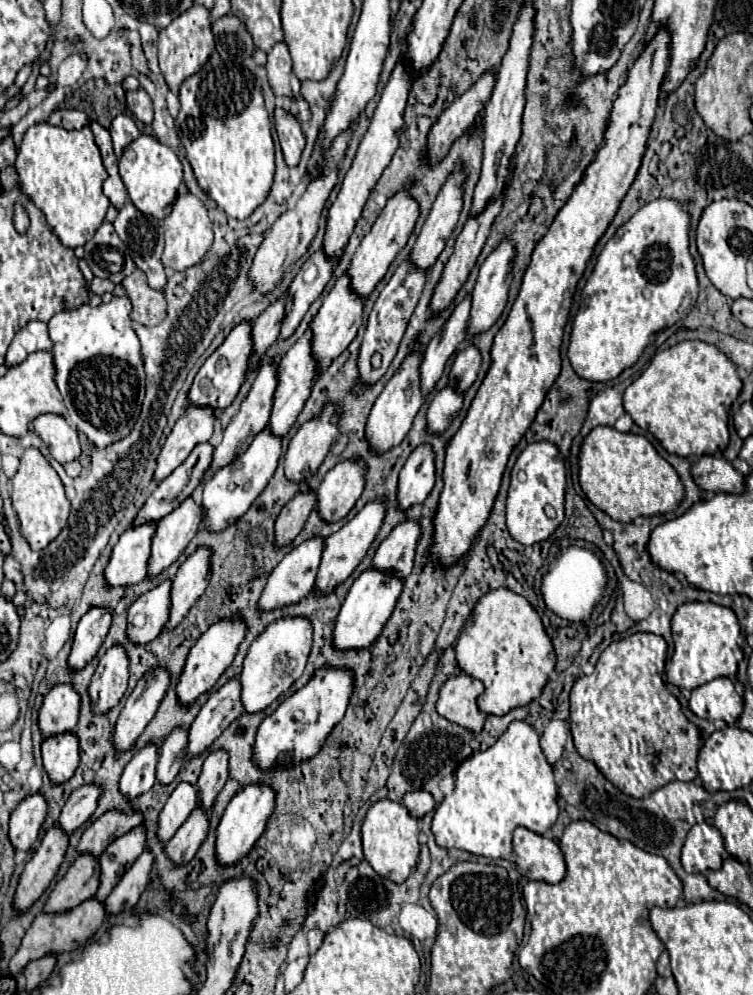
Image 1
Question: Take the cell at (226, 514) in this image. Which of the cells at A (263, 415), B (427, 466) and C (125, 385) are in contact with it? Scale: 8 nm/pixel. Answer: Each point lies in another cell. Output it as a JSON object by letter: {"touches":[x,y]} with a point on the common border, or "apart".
{"A":{"touches":[237,455]},"B":"apart","C":"apart"}

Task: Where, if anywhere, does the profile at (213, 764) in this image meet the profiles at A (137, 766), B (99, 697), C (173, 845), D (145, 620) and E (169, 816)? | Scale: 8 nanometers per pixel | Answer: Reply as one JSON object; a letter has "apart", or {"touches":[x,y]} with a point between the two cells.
{"A":"apart","B":"apart","C":{"touches":[202,805]},"D":"apart","E":{"touches":[197,792]}}

